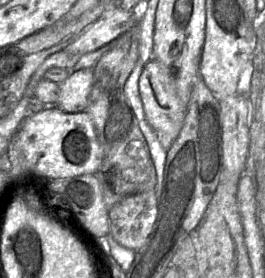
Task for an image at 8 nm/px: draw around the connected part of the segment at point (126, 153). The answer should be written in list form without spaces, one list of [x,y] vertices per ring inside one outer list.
[[[136,23],[120,35],[116,44],[94,65],[93,85],[85,109],[93,121],[102,146],[103,160],[96,173],[103,201],[108,209],[126,196],[154,190],[157,183],[156,170],[147,141],[124,94],[124,84],[138,59],[138,46]]]

